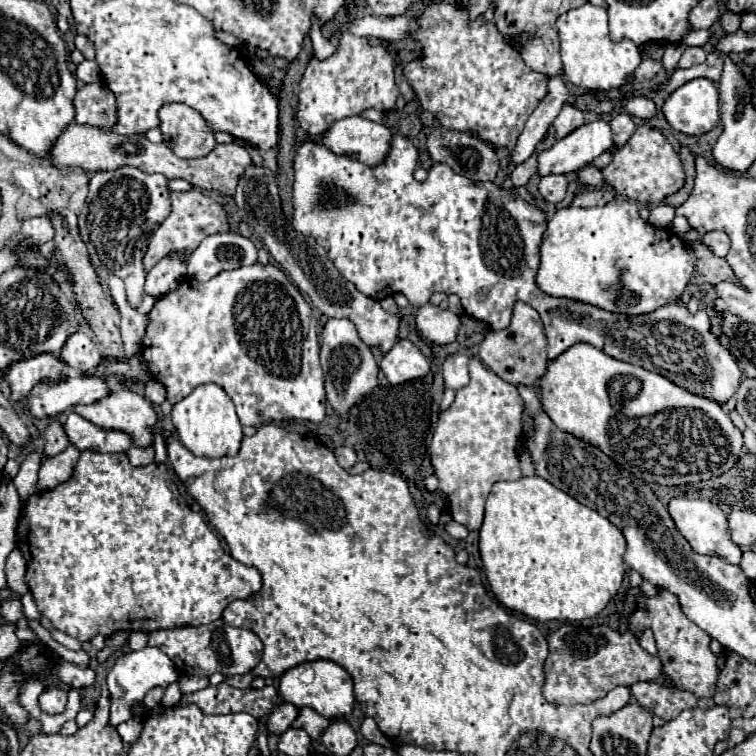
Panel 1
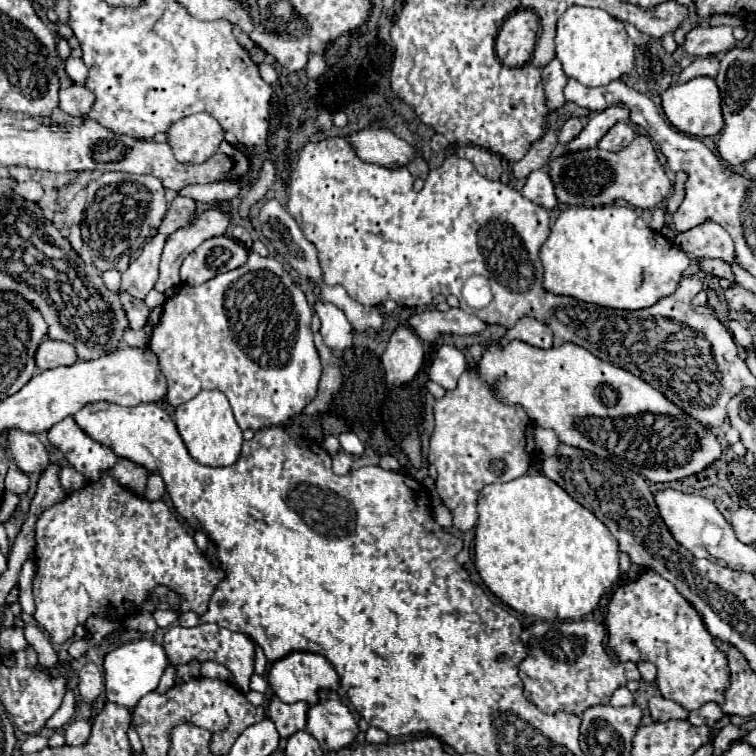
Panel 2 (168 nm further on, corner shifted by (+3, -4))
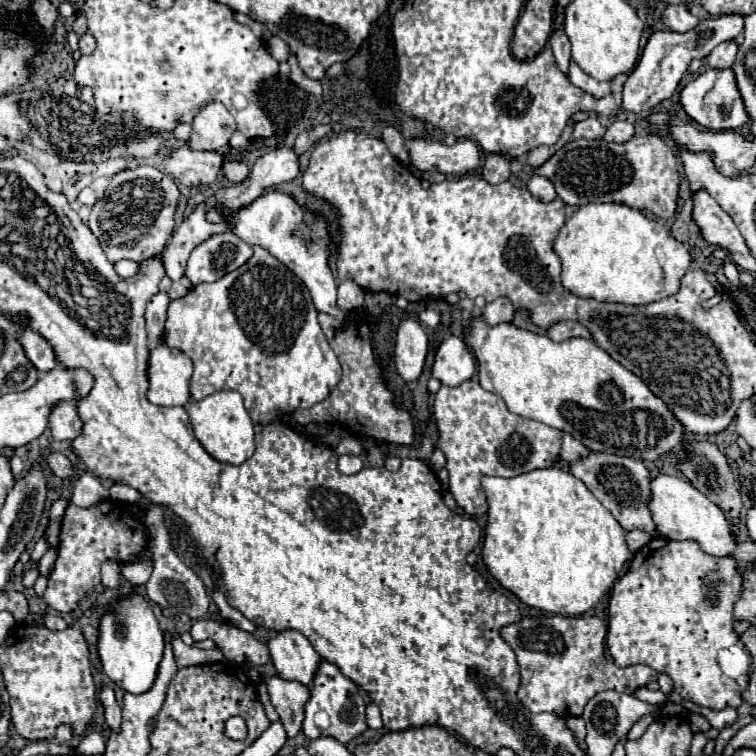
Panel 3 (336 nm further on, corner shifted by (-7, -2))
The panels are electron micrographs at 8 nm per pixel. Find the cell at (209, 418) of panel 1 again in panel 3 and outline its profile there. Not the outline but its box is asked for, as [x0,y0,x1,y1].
[188,390,254,466]

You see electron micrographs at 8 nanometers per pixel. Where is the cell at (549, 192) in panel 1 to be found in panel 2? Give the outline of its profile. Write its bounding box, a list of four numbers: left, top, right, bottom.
[522,170,558,210]

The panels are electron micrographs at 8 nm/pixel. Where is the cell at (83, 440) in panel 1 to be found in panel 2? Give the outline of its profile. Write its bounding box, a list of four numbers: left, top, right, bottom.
[48,416,118,480]

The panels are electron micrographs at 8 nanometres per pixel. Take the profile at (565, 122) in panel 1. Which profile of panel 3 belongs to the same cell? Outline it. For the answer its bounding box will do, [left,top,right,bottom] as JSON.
[574,118,604,140]

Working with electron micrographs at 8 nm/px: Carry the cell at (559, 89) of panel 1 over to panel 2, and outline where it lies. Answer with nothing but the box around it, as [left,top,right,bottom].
[542,58,566,110]

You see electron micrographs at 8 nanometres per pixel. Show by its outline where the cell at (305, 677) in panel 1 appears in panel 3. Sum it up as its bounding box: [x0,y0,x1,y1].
[268,630,322,686]

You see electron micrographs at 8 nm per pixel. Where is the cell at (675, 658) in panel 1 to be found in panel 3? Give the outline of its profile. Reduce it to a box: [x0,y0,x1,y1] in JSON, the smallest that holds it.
[606,538,752,710]

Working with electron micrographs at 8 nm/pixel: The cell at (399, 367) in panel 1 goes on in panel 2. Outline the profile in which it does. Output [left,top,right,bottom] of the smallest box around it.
[382,326,424,386]

